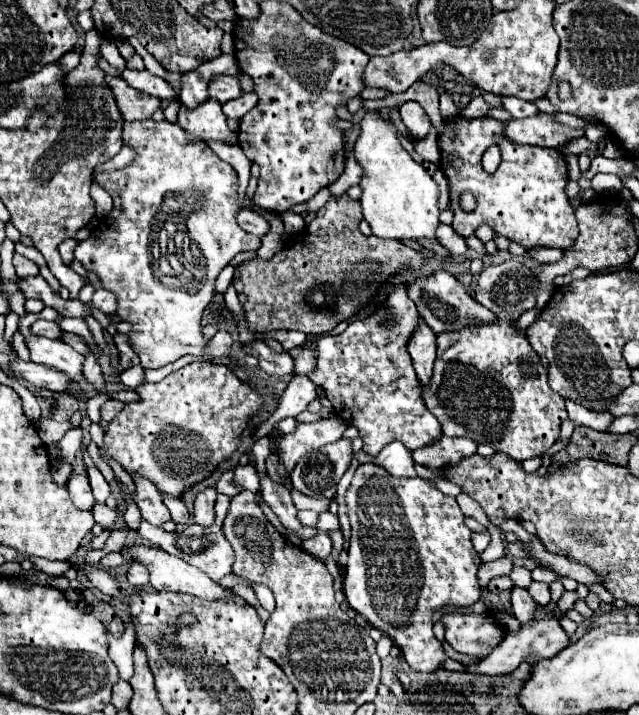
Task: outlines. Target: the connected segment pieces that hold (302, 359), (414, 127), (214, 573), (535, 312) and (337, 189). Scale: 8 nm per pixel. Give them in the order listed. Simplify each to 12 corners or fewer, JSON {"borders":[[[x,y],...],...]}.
{"borders":[[[292,349],[294,371],[310,373],[316,357],[308,349],[308,355],[298,355],[300,349]],[[416,101],[400,105],[406,129],[424,139],[430,119]],[[230,499],[216,521],[174,533],[142,521],[140,537],[200,569],[212,581],[232,573],[234,549],[222,533]],[[530,309],[522,313],[516,321],[516,329],[524,331],[528,325],[534,323],[540,309]],[[352,153],[346,155],[346,169],[328,187],[332,195],[358,185],[360,167]]]}

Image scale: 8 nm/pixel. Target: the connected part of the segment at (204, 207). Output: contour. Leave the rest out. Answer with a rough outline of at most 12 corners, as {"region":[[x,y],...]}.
{"region":[[124,123],[114,207],[74,257],[144,369],[202,355],[220,271],[260,239],[236,171]]}

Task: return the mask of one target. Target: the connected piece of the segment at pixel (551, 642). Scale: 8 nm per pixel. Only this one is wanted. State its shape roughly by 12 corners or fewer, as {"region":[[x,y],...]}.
{"region":[[558,619],[528,621],[474,675],[508,675],[528,653],[554,657],[570,645]]}

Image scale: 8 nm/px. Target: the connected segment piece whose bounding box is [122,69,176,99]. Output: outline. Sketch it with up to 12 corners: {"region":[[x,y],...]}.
{"region":[[124,69],[122,77],[142,93],[174,99],[176,91],[162,77]]}

